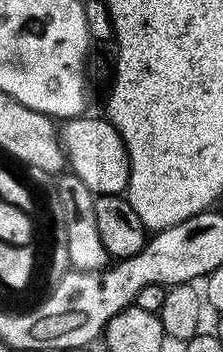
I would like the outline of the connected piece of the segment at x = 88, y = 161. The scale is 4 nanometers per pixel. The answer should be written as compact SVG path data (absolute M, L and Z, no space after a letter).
M84 114L68 120L62 125L61 139L66 163L89 190L100 196L117 196L127 191L129 178L129 158L123 145L123 139L110 120L102 115Z

